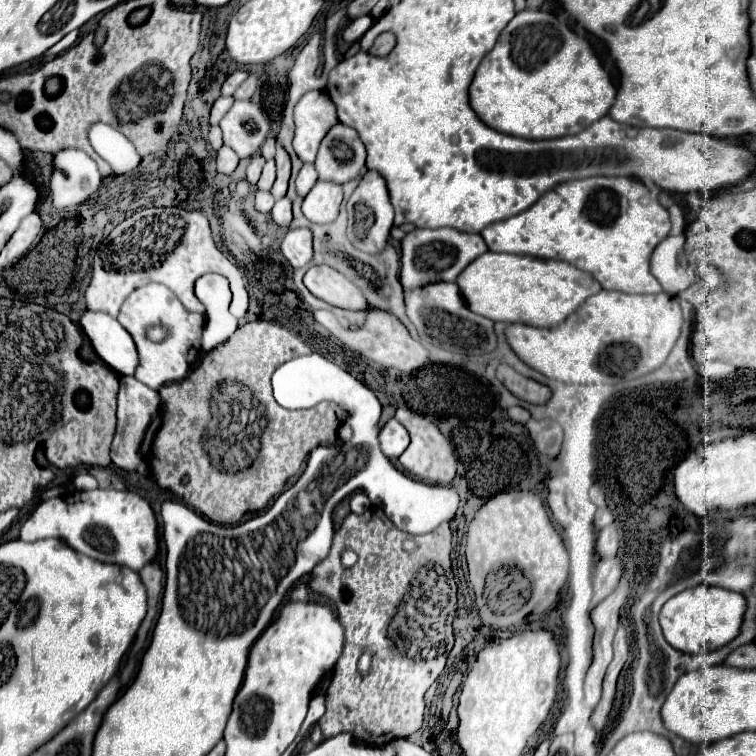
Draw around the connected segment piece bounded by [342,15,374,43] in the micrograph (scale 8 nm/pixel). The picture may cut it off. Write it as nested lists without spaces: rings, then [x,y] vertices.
[[[364,15],[364,17],[358,17],[358,19],[350,21],[350,25],[342,31],[342,39],[344,39],[346,43],[358,41],[358,39],[372,27],[372,23],[374,23],[374,19],[372,19],[370,15]]]

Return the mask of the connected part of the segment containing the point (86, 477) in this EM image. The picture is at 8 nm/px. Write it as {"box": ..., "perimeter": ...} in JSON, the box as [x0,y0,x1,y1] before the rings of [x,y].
{"box":[74,473,98,490],"perimeter":[[[82,473],[74,479],[77,490],[93,490],[98,487],[97,480],[89,473]]]}

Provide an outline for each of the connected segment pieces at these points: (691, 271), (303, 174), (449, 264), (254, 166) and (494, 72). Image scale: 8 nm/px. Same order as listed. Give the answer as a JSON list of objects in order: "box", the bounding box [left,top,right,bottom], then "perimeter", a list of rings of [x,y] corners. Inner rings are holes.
[{"box":[652,235,702,295],"perimeter":[[[682,235],[668,237],[652,255],[652,275],[660,281],[664,293],[676,295],[702,279],[700,271],[684,257],[684,243]]]},{"box":[296,163,318,197],"perimeter":[[[304,163],[300,173],[298,173],[298,177],[296,177],[296,191],[298,191],[298,195],[304,197],[314,187],[316,181],[318,181],[318,173],[316,173],[314,163]]]},{"box":[400,229,486,291],"perimeter":[[[414,229],[402,239],[402,269],[400,283],[404,291],[424,287],[438,281],[456,281],[458,275],[482,253],[486,253],[486,243],[480,235],[460,233],[454,229]]]},{"box":[248,155,264,183],"perimeter":[[[254,155],[252,161],[250,161],[250,165],[248,165],[248,181],[250,183],[258,183],[262,167],[264,167],[264,157],[262,155]]]},{"box":[470,11,616,139],"perimeter":[[[518,11],[514,15],[514,19],[506,25],[506,29],[500,33],[500,39],[496,43],[496,47],[482,59],[480,67],[476,69],[474,81],[470,85],[470,105],[476,111],[476,115],[492,129],[506,133],[506,135],[518,135],[524,139],[556,139],[556,137],[564,137],[564,135],[576,135],[580,131],[584,131],[588,125],[592,125],[594,121],[602,119],[608,115],[608,109],[614,105],[616,101],[616,87],[608,75],[608,71],[604,69],[602,61],[596,57],[596,53],[592,51],[590,43],[586,39],[582,39],[580,35],[576,35],[558,15],[554,13],[546,13],[546,11]]]}]

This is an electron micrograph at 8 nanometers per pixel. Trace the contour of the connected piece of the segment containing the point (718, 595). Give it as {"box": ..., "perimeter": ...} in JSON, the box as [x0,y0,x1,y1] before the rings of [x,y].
{"box":[660,585,746,653],"perimeter":[[[698,585],[686,589],[672,599],[668,599],[660,611],[660,625],[666,641],[682,653],[706,653],[730,643],[742,627],[746,613],[746,599],[738,591],[728,591],[724,587]]]}

